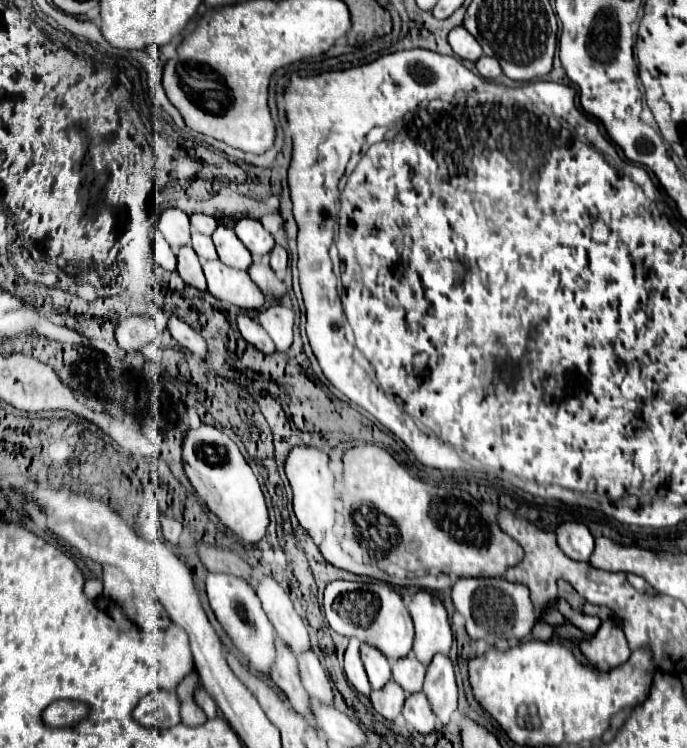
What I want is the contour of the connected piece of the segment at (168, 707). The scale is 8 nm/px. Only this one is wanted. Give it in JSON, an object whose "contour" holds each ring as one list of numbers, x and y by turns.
{"contour":[[157,689,145,695,133,711,133,717,147,727,165,729,181,723,181,701,175,691]]}

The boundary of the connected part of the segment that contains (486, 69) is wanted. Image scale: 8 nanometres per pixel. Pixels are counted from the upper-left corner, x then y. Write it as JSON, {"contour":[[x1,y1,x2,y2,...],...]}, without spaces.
{"contour":[[487,55,479,57,479,61,477,61,477,71,479,71,481,77,485,77,485,79,497,79,497,77,503,73,501,67,499,67,499,61,493,59,493,57,487,57]]}

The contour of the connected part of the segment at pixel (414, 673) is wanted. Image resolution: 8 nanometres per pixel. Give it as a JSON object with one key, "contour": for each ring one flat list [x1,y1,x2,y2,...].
{"contour":[[407,655,393,665,393,681,397,681,407,693,417,693,423,689,425,667,415,655]]}

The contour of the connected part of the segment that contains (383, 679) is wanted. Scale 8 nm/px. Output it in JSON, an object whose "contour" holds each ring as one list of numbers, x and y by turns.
{"contour":[[363,643,361,645,361,661,365,665,365,671,367,671,367,677,369,677,369,683,373,689,381,689,391,679,389,661,377,647]]}

